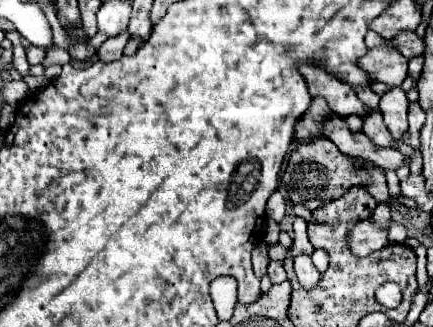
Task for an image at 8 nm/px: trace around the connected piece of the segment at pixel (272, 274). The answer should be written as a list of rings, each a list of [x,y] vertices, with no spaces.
[[[275,260],[269,262],[269,278],[271,278],[273,284],[279,284],[279,282],[283,282],[287,278],[281,262],[275,262]]]

